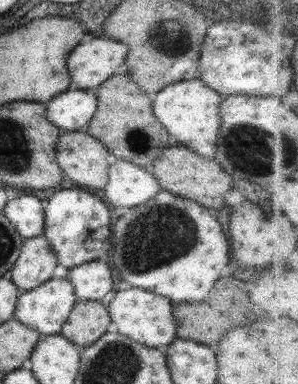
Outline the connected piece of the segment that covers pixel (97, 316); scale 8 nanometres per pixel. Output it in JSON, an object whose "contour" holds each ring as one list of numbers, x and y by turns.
{"contour":[[77,299,59,335,78,348,95,342,111,324,107,308,97,301]]}

